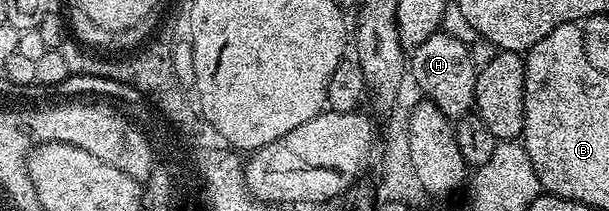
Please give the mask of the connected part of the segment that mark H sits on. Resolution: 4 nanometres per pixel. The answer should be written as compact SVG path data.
M443 31L433 33L415 48L407 61L411 81L422 89L424 100L435 103L450 119L465 116L475 105L475 83L478 67L472 62L470 46Z

